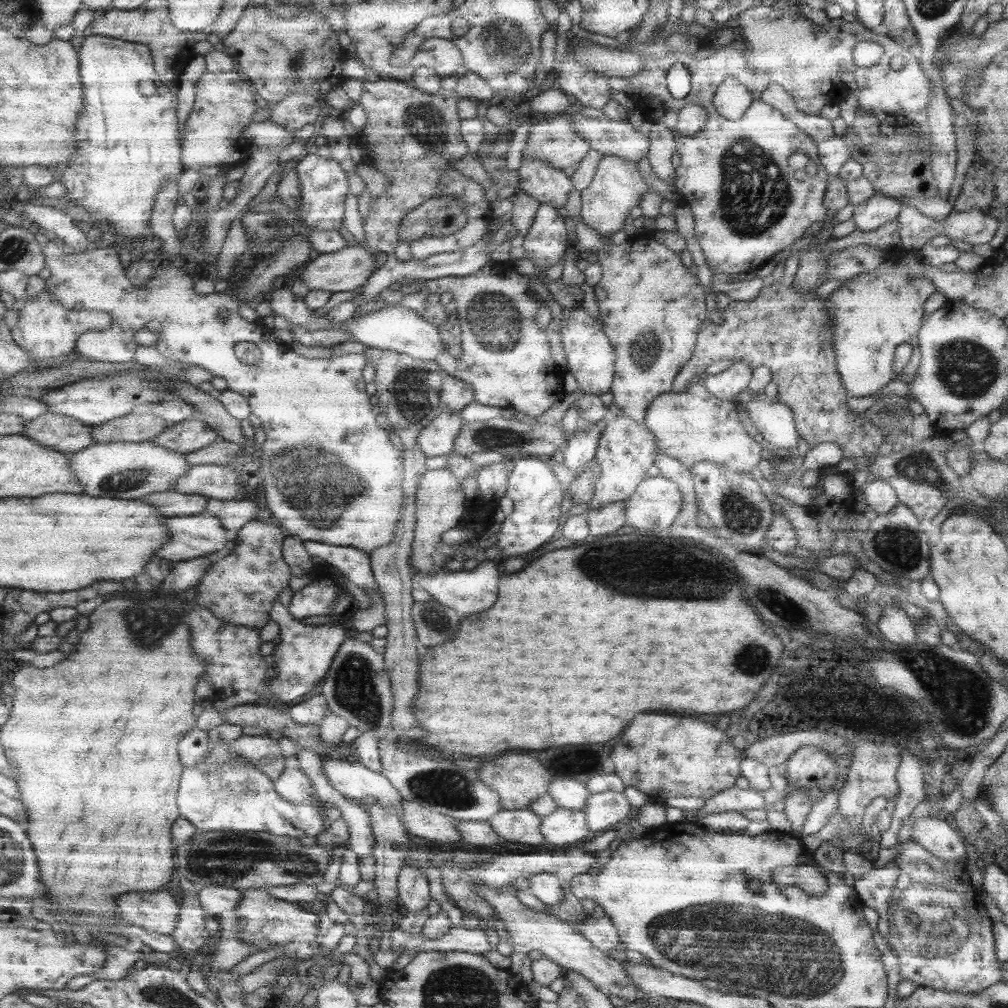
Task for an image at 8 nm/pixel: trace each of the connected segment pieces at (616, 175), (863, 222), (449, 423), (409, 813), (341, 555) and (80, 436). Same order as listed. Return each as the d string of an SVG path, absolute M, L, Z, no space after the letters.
M605 155L599 160L591 183L580 190L581 207L579 220L587 228L593 229L597 234L609 236L625 229L623 220L633 206L637 206L641 195L647 186L643 177L637 171L638 164L631 161L623 161L612 155Z
M874 192L866 201L854 206L850 220L857 232L875 231L885 222L897 218L900 207L898 200Z
M460 412L441 413L421 431L419 446L429 456L445 456L454 451L455 439L464 425Z
M404 800L400 812L401 820L412 835L441 844L461 842L459 819L446 814L429 810L418 802Z
M308 540L306 549L311 556L318 556L344 576L350 577L353 584L363 591L377 591L372 568L371 552L365 552L351 546L333 546Z
M48 411L47 414L28 421L23 435L36 440L47 448L74 454L96 442L91 425L72 416Z

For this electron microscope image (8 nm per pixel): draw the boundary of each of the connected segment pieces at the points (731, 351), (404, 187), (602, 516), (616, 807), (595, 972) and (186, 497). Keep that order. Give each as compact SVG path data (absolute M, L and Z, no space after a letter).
M767 280L760 288L757 296L749 302L728 301L722 309L721 324L715 324L706 317L696 332L694 351L689 360L679 369L673 380L671 392L685 390L696 376L704 372L704 368L717 360L733 363L745 363L749 368L766 366L771 372L770 380L777 386L775 400L790 408L792 419L798 438L805 440L809 446L815 446L820 442L832 442L838 444L842 450L842 456L851 458L855 462L855 470L866 470L867 456L875 450L875 440L865 440L865 427L855 424L857 416L846 405L848 394L841 385L840 377L833 366L834 350L832 347L832 332L828 323L828 314L824 307L824 300L815 296L813 290L798 292L792 285L781 284Z
M467 72L457 80L455 91L441 89L435 94L425 93L411 83L391 78L381 78L375 82L364 80L363 86L358 103L367 112L368 124L357 137L358 146L364 150L364 154L367 154L369 159L377 161L371 166L389 177L387 189L373 200L372 207L369 206L369 211L363 218L365 247L379 256L386 256L395 252L400 243L399 233L404 217L424 202L437 197L446 188L441 182L443 173L447 169L453 169L457 160L467 156L468 145L460 130L463 122L460 116L460 102L473 99L488 104L492 99L497 98L497 95L484 78L473 72Z
M624 501L609 503L584 513L588 526L588 538L607 536L624 524Z
M605 791L590 794L584 808L585 824L589 830L608 830L614 824L623 825L628 821L631 805L622 792Z
M489 887L476 889L492 904L498 918L505 924L511 944L511 954L509 956L511 964L509 964L508 971L518 981L523 984L532 981L530 970L532 960L528 957L528 953L530 950L536 950L541 953L541 956L548 958L560 968L582 976L603 994L619 996L625 1004L642 1000L645 997L629 980L619 961L602 953L584 936L575 933L575 929L569 923L561 922L554 914L548 915L525 908L517 898L504 892L504 890L495 890Z
M177 491L157 492L142 501L153 504L165 516L191 516L199 514L208 507L210 499L201 495L183 494Z

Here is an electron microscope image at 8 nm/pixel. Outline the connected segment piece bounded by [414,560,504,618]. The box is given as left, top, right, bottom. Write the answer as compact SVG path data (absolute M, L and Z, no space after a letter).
M487 560L479 563L471 571L450 572L444 571L437 574L417 573L414 571L414 586L417 589L427 591L432 599L448 608L455 610L461 614L461 618L465 616L473 616L473 614L481 614L485 610L489 610L499 596L499 580L501 580L500 561Z

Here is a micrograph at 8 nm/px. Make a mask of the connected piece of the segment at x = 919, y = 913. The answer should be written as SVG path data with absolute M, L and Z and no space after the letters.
M911 840L899 845L901 849L891 860L897 864L898 877L885 911L889 935L883 939L888 941L891 952L898 958L900 978L922 987L962 993L980 991L997 983L1002 978L1002 967L995 956L992 920L987 916L976 888L970 884L965 868L939 861Z

